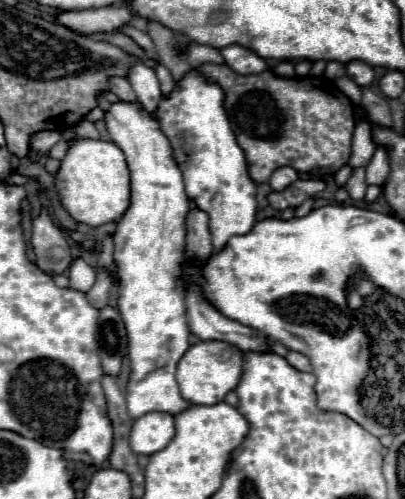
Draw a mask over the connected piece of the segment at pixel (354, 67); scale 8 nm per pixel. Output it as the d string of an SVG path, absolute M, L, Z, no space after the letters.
M354 60L346 64L346 72L348 72L348 78L352 78L358 86L370 86L374 80L374 70L366 62Z

